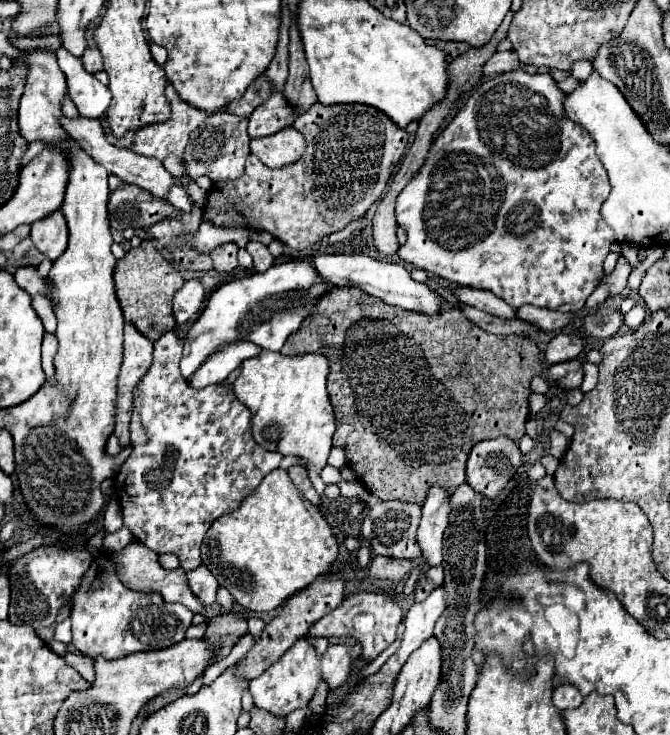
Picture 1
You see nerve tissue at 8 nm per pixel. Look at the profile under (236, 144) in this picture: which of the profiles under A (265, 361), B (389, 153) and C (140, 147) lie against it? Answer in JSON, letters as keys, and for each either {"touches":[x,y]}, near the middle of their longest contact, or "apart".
{"A":"apart","B":{"touches":[239,176]},"C":{"touches":[191,132]}}

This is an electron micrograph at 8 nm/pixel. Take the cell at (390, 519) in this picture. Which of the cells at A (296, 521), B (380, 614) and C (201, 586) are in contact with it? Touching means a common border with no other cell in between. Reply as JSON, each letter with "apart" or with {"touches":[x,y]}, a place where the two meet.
{"A":"apart","B":"apart","C":"apart"}

